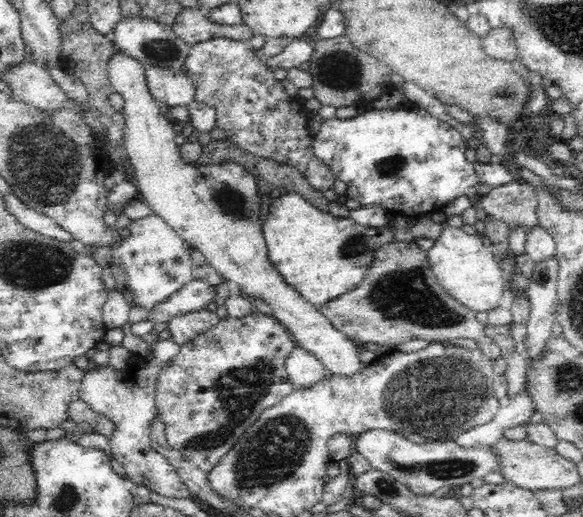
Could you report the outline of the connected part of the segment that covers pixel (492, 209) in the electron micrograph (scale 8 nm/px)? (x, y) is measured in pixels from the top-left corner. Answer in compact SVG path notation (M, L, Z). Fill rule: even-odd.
M510 181L494 187L471 206L483 209L490 217L505 222L510 230L522 228L529 233L539 225L537 217L538 189L524 181Z

